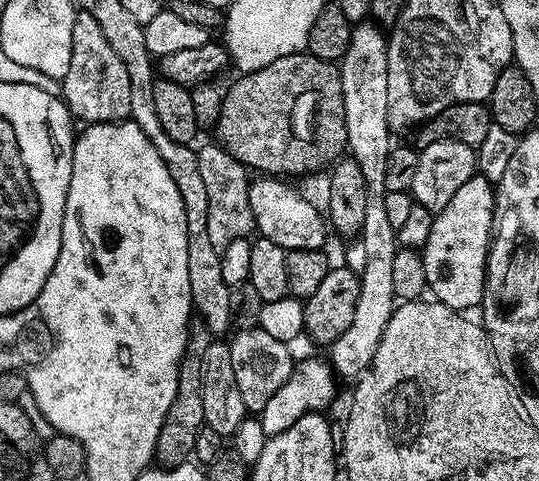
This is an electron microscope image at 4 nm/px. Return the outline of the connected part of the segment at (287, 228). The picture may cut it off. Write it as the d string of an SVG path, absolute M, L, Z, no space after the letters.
M259 177L249 189L249 209L255 218L255 231L262 238L281 245L286 252L293 249L320 249L329 236L329 223L322 210L318 211L305 196L279 177Z

